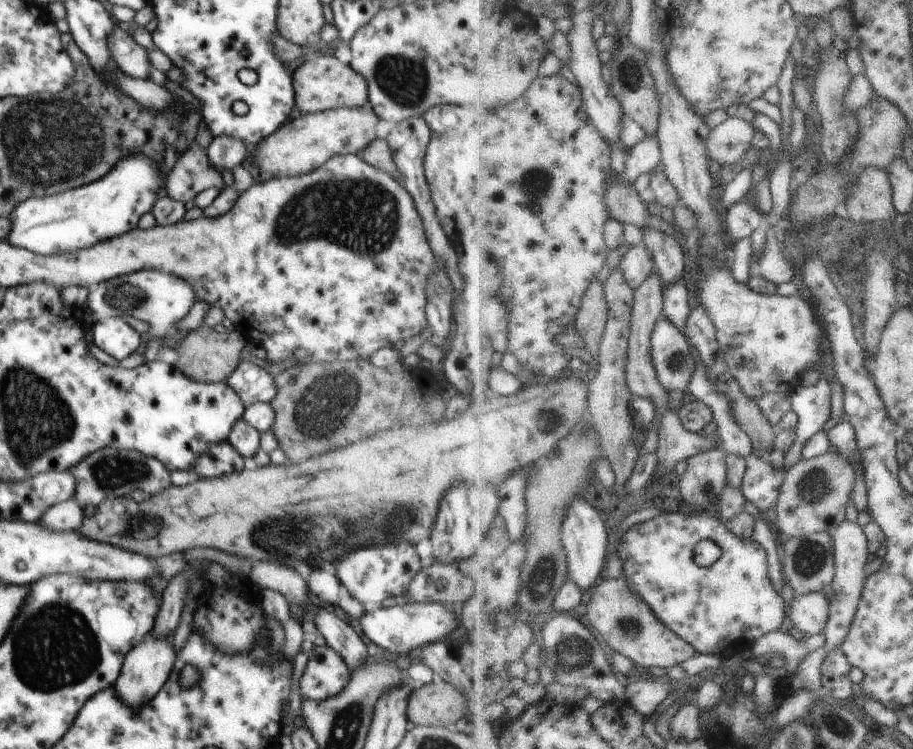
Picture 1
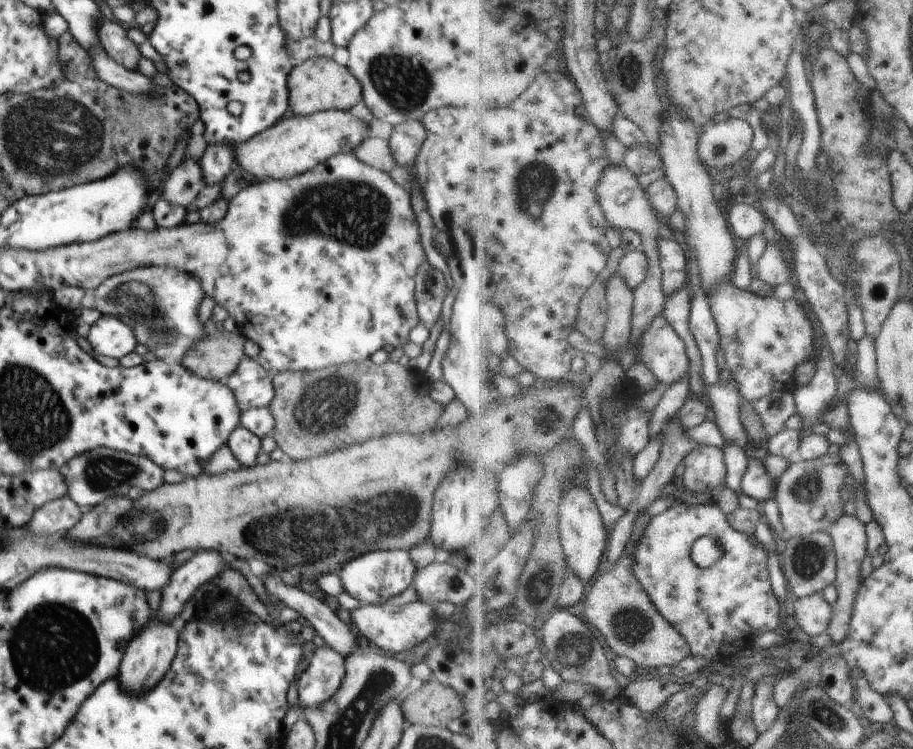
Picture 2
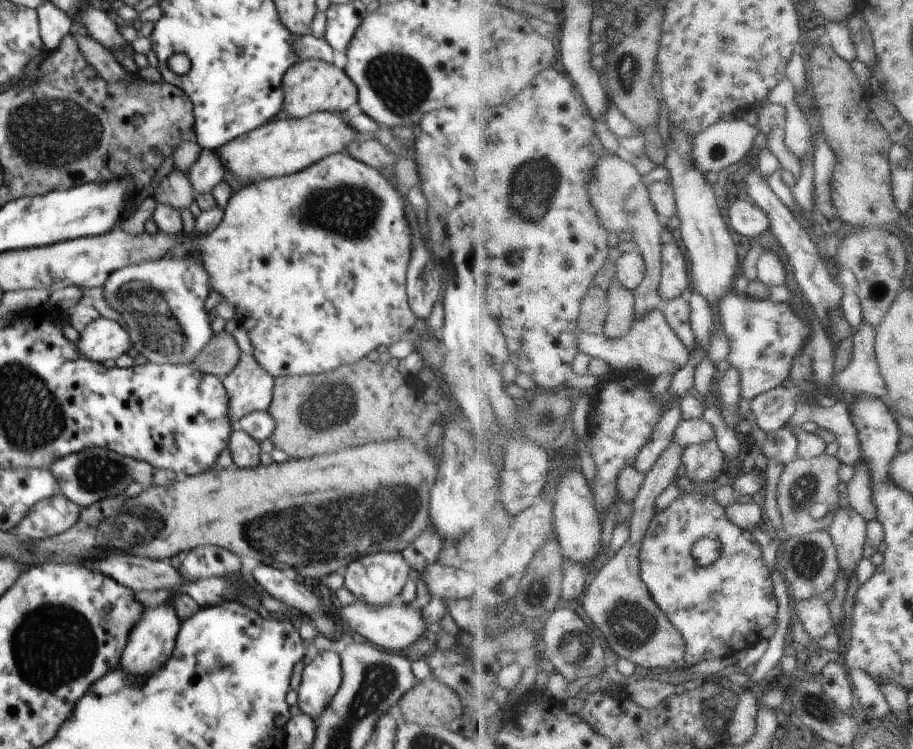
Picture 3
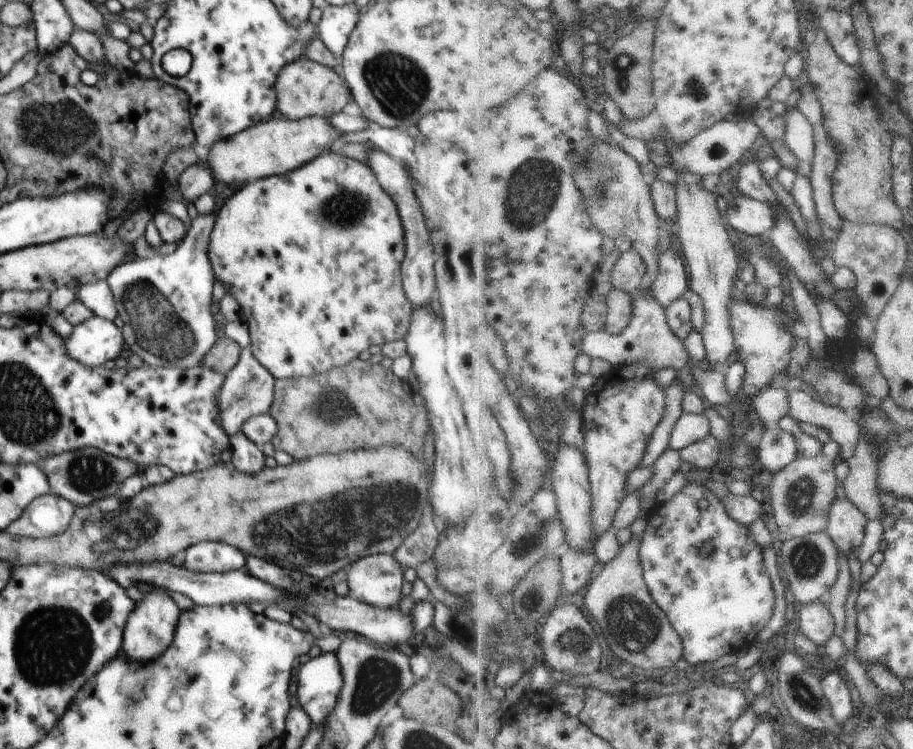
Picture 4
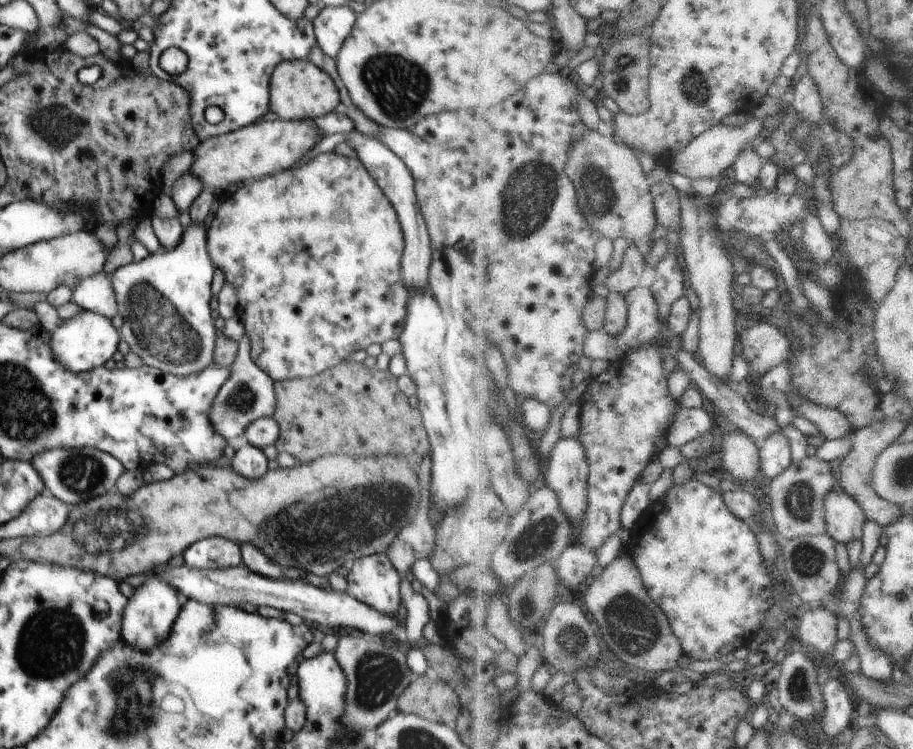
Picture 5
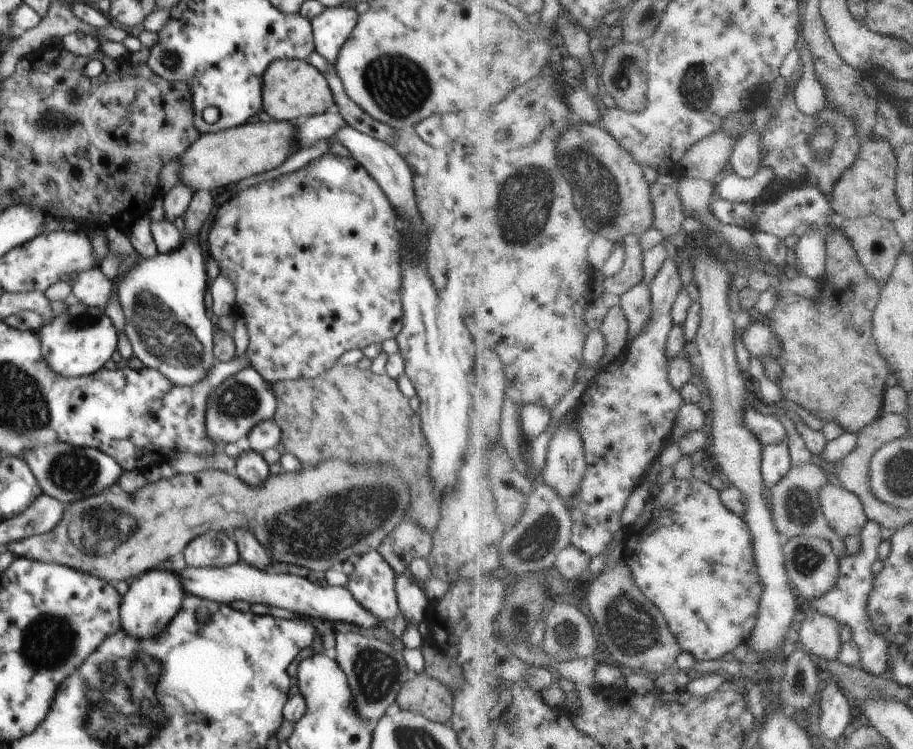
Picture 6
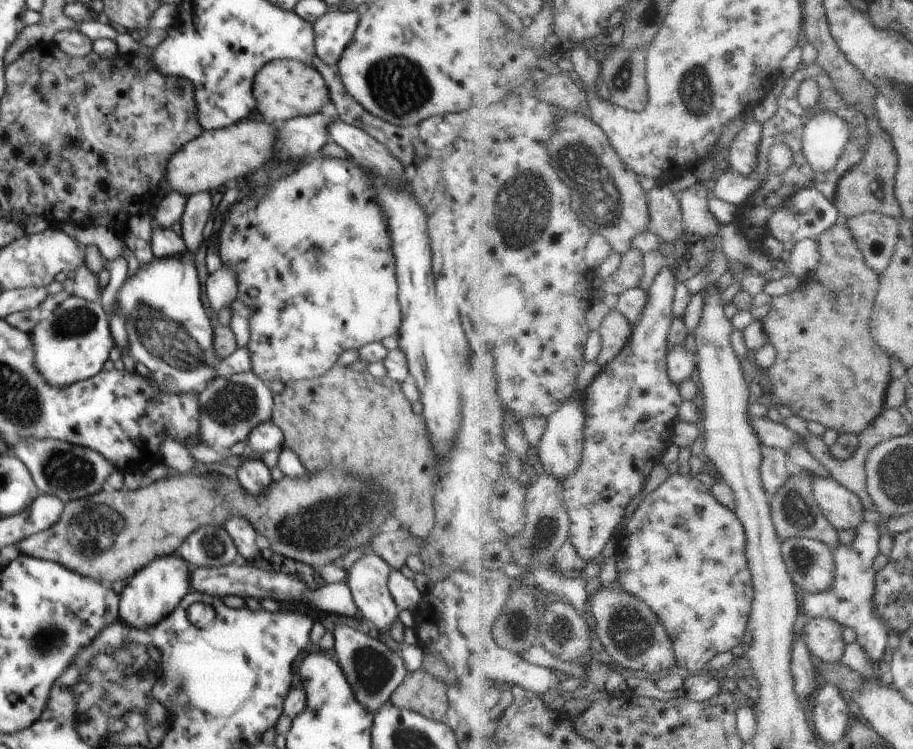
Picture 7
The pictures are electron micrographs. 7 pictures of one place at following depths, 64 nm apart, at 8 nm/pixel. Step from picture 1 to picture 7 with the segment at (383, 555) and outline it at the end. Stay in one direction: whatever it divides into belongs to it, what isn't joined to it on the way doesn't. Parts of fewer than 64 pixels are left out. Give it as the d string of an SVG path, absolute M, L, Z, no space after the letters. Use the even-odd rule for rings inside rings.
M369 547L353 565L346 567L346 570L347 578L345 583L351 590L360 616L364 620L368 620L370 624L374 623L380 629L390 630L392 623L398 619L400 611L388 588L388 579L392 572L391 566Z

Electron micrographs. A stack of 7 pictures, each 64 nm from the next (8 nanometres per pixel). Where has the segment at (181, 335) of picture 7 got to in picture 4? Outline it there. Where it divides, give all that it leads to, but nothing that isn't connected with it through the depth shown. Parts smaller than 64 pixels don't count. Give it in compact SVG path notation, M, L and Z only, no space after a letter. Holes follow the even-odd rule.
M206 213L199 214L194 220L192 220L192 225L188 232L185 234L184 240L182 243L171 253L165 254L154 254L152 258L140 258L137 257L134 260L128 261L122 265L118 265L112 272L107 276L107 283L112 291L114 302L116 303L117 313L120 318L118 318L118 326L122 326L121 331L123 332L125 342L128 344L129 348L142 360L146 365L153 367L178 367L182 370L186 370L190 367L195 367L196 365L201 364L201 360L208 354L209 350L212 348L212 345L215 343L216 337L216 322L212 312L210 312L210 306L212 306L212 286L216 281L214 278L214 273L210 264L210 259L207 255L207 248L209 243L209 236L214 228L215 222L217 219L216 213Z

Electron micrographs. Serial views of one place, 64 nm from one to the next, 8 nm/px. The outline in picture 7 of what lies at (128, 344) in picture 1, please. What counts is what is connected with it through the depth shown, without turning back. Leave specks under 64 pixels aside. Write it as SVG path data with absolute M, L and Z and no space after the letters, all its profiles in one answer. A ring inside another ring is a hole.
M74 295L66 298L53 312L44 313L30 336L35 346L35 365L52 386L65 387L98 374L113 347L109 316L100 302Z

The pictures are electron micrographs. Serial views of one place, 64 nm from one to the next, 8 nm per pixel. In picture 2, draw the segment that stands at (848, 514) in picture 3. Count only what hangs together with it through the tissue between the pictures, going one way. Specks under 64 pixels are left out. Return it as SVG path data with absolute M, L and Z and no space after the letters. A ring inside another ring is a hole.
M858 515L842 517L831 532L839 558L839 573L836 581L839 597L833 605L835 615L827 632L833 636L835 645L840 646L849 636L853 616L857 608L858 595L865 582L862 579L862 566L864 566L864 560L869 553L869 534L867 526Z

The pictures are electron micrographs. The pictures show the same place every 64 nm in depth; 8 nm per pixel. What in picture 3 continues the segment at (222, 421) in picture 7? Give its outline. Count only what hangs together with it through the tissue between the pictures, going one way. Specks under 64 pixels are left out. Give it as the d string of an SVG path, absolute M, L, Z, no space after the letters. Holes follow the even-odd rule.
M242 353L238 364L222 379L229 398L229 419L232 428L238 427L238 422L244 415L254 411L266 411L270 406L273 399L274 378L251 354Z

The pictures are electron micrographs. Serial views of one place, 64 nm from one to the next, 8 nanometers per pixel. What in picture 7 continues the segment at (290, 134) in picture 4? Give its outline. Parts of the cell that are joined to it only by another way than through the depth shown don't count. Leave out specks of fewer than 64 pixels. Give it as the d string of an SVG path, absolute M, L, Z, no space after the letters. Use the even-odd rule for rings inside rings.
M254 120L240 121L223 129L203 131L171 156L163 178L169 182L170 192L184 193L188 197L202 191L220 191L226 182L244 178L254 170L260 170L264 162L268 163L275 156L276 136L275 124Z

